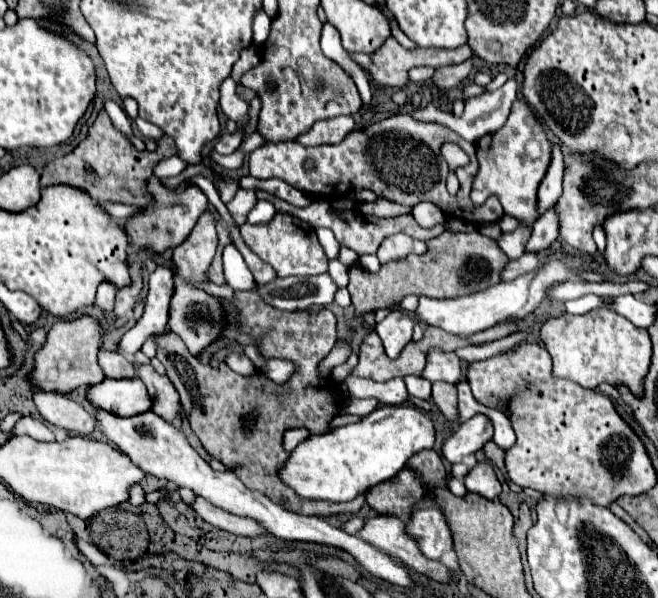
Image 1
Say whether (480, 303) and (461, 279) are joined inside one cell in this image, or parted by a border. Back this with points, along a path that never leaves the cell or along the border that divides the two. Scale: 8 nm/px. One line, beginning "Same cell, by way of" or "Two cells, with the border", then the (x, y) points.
Two cells, with the border (420, 297), (428, 296), (429, 298), (436, 299), (465, 297), (481, 293), (491, 286), (500, 284), (502, 281)

